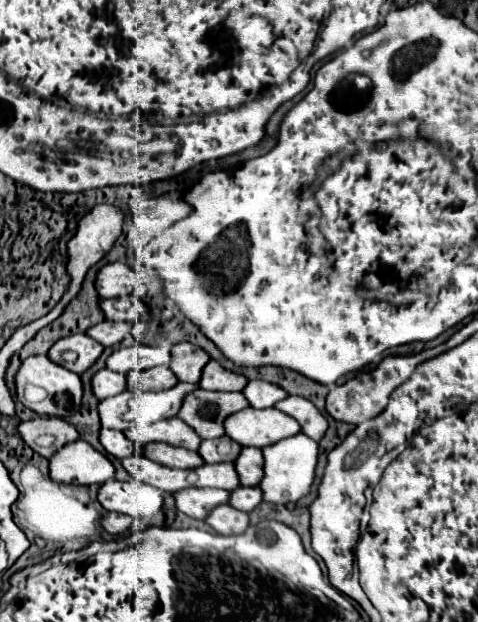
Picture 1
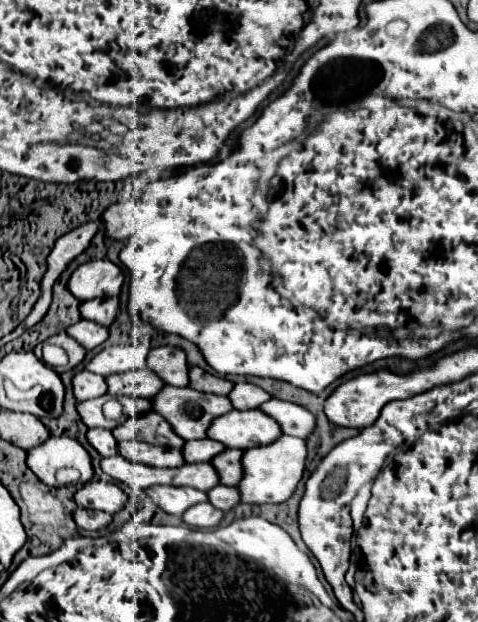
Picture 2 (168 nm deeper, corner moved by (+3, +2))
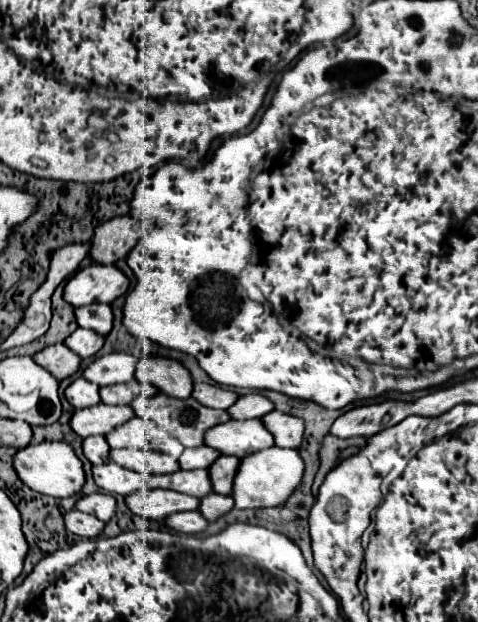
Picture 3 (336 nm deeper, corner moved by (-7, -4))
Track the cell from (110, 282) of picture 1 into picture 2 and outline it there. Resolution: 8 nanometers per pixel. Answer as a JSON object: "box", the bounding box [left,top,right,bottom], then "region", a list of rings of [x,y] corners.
{"box":[67,260,121,300],"region":[[[91,260],[81,264],[67,282],[69,292],[79,300],[93,300],[99,296],[119,296],[121,270],[111,260]]]}

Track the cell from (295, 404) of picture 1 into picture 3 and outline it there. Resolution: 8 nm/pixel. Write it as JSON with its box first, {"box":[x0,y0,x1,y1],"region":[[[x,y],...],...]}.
{"box":[261,410,305,448],"region":[[[273,410],[271,414],[265,414],[261,420],[267,426],[267,430],[271,430],[271,434],[275,436],[275,446],[299,448],[303,444],[305,422],[301,418]]]}

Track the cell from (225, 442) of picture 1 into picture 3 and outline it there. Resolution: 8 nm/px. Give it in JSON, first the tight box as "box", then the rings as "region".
{"box":[179,446,221,470],"region":[[[199,446],[199,448],[185,448],[179,456],[179,466],[183,470],[195,470],[195,468],[209,468],[221,454],[211,446]]]}

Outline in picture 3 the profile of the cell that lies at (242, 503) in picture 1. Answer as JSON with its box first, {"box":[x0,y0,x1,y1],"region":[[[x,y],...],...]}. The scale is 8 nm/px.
{"box":[199,494,235,522],"region":[[[209,494],[207,498],[201,500],[201,506],[199,506],[199,512],[209,520],[209,522],[215,522],[219,516],[227,514],[231,508],[233,508],[235,500],[231,496],[221,496],[221,494]]]}

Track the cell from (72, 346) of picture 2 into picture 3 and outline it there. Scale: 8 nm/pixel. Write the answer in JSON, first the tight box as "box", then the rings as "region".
{"box":[33,344,81,380],"region":[[[53,344],[43,348],[33,356],[33,360],[49,370],[57,380],[65,380],[71,374],[75,374],[81,368],[81,358],[73,350],[69,350],[65,344]]]}

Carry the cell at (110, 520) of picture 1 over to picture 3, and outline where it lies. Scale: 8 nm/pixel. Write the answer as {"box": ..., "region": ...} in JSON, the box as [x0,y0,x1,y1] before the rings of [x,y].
{"box":[65,510,105,538],"region":[[[71,510],[69,514],[65,514],[65,526],[69,532],[73,532],[77,536],[99,538],[105,528],[105,522],[101,522],[93,514],[83,514],[79,510]]]}

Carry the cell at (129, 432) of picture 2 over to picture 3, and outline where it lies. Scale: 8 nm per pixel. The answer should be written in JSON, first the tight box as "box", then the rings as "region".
{"box":[107,416,183,458],"region":[[[135,416],[129,422],[117,426],[109,432],[107,442],[111,448],[141,448],[141,450],[159,450],[173,458],[179,458],[183,444],[177,438],[171,438],[163,428],[153,426],[151,422]]]}

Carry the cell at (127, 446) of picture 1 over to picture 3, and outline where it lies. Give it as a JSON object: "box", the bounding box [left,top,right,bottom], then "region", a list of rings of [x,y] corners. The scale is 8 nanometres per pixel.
{"box":[83,436,111,466],"region":[[[89,436],[89,438],[85,438],[83,440],[83,452],[85,452],[85,456],[89,458],[89,462],[93,466],[111,460],[109,458],[111,448],[109,448],[109,444],[107,444],[107,440],[103,436]]]}

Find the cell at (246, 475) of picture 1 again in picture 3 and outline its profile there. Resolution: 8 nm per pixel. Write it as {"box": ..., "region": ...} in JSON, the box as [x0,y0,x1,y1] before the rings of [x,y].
{"box":[209,456,239,494],"region":[[[219,456],[215,464],[209,466],[211,484],[217,494],[231,494],[233,492],[233,480],[239,468],[239,458],[235,456]]]}

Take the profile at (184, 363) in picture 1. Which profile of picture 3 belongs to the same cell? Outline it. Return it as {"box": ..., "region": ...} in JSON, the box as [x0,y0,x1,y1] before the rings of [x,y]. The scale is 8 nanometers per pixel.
{"box":[135,358,193,398],"region":[[[143,358],[137,362],[135,376],[139,382],[149,382],[173,398],[187,398],[193,390],[189,370],[173,358]]]}

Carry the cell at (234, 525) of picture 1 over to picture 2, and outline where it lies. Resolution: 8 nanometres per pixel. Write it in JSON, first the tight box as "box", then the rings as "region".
{"box":[181,502,223,528],"region":[[[209,502],[205,504],[195,504],[191,508],[187,508],[181,516],[181,520],[187,524],[187,526],[193,526],[193,528],[213,528],[219,524],[219,520],[223,518],[223,512],[209,506]]]}

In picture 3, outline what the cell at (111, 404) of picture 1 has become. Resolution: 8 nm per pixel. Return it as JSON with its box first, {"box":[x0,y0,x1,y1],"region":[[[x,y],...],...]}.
{"box":[71,404,135,438],"region":[[[97,404],[97,406],[91,406],[91,408],[75,410],[75,416],[71,418],[71,428],[83,438],[93,436],[93,434],[105,436],[111,430],[115,430],[117,426],[131,420],[133,416],[135,416],[135,412],[131,410],[131,406]]]}

